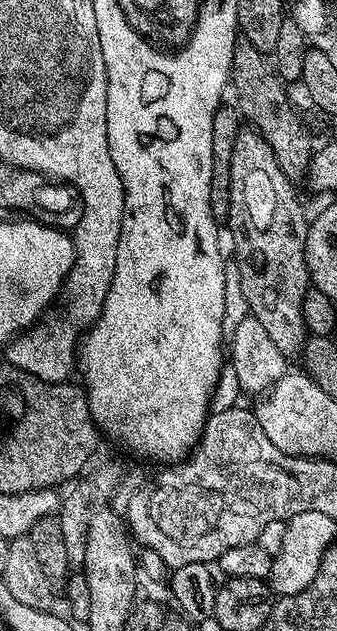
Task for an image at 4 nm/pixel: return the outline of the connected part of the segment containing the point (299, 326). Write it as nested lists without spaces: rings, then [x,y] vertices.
[[[243,129],[239,133],[239,137],[235,137],[235,153],[231,153],[231,209],[229,210],[227,220],[227,226],[233,230],[233,251],[237,254],[237,279],[241,282],[241,295],[245,298],[246,305],[249,306],[248,314],[252,318],[257,319],[259,325],[263,325],[263,329],[267,329],[272,343],[279,348],[279,353],[283,353],[287,357],[293,357],[293,355],[300,356],[306,343],[307,332],[305,322],[303,321],[303,297],[311,289],[309,270],[305,260],[305,246],[307,245],[310,220],[307,218],[307,215],[305,219],[305,211],[301,208],[301,203],[297,200],[297,191],[293,187],[296,187],[294,180],[285,176],[268,141],[256,129]]]

